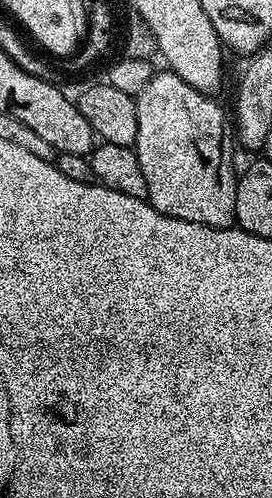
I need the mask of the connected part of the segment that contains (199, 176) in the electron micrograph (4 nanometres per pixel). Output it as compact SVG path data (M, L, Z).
M169 71L155 72L154 78L136 95L136 139L134 154L140 159L140 171L144 171L145 200L150 206L172 219L188 219L188 223L200 223L213 229L229 229L235 224L236 187L238 177L234 173L234 157L226 146L228 113L214 102L213 96L188 87L180 75Z

